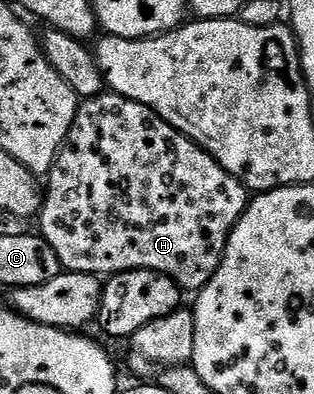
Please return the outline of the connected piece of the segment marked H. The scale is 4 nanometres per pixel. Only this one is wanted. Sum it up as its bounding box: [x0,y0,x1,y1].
[39,92,251,292]

